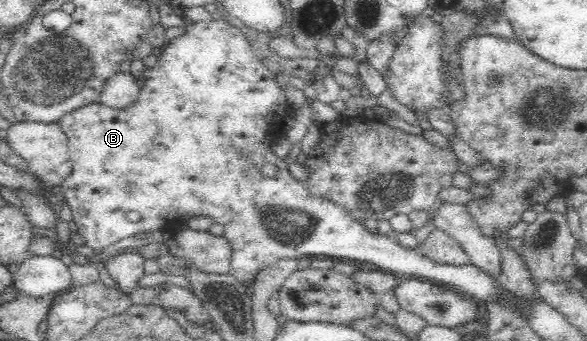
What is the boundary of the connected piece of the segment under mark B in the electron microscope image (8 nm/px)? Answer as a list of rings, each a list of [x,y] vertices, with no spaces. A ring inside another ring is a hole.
[[[215,16],[212,20],[201,20],[201,22],[191,22],[191,20],[187,19],[187,22],[181,28],[185,34],[183,33],[181,36],[173,38],[173,40],[167,40],[164,47],[158,53],[157,62],[144,68],[142,74],[144,77],[144,86],[140,88],[135,100],[127,103],[125,108],[112,108],[97,100],[86,103],[86,106],[81,106],[79,109],[65,114],[59,120],[62,130],[67,133],[73,170],[58,188],[70,206],[73,222],[77,226],[77,233],[85,240],[86,246],[100,251],[105,246],[119,242],[119,240],[123,240],[127,236],[133,236],[133,234],[153,232],[153,230],[161,229],[164,229],[165,232],[173,233],[180,223],[180,218],[185,218],[185,216],[187,218],[197,218],[197,216],[203,218],[203,216],[206,216],[207,218],[212,218],[213,222],[223,226],[224,237],[228,240],[232,250],[230,262],[231,276],[234,276],[235,280],[238,280],[245,286],[254,284],[255,278],[257,278],[261,270],[269,268],[276,261],[282,259],[299,260],[307,256],[319,256],[322,258],[337,257],[365,262],[366,264],[370,263],[377,266],[381,271],[403,275],[407,279],[413,278],[423,281],[433,281],[434,283],[443,283],[444,285],[449,285],[451,288],[455,288],[457,291],[463,291],[465,295],[471,295],[471,297],[475,297],[479,301],[487,302],[491,299],[508,301],[508,296],[502,294],[502,290],[498,288],[496,281],[490,276],[487,276],[486,272],[477,269],[475,266],[470,264],[462,265],[461,267],[446,266],[427,261],[415,249],[399,246],[397,241],[389,237],[388,234],[384,235],[378,231],[369,231],[362,221],[355,220],[334,202],[323,197],[313,196],[307,190],[306,184],[301,182],[301,180],[297,180],[289,172],[287,162],[273,153],[271,145],[265,144],[265,140],[269,140],[269,138],[276,139],[280,136],[282,127],[294,110],[294,105],[289,104],[289,100],[287,100],[285,88],[281,86],[281,82],[275,80],[277,72],[273,72],[269,66],[265,66],[262,58],[256,54],[254,46],[252,46],[243,31],[240,31],[225,20],[221,20],[220,17]],[[265,164],[274,164],[278,167],[274,176],[263,176],[261,167]]]

